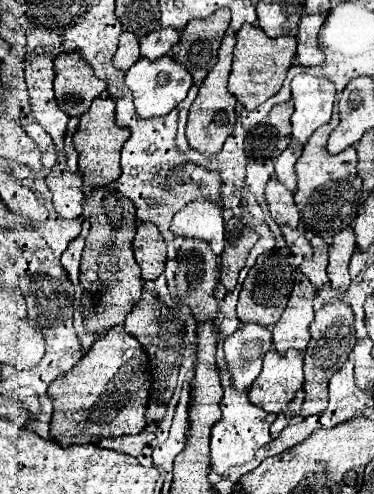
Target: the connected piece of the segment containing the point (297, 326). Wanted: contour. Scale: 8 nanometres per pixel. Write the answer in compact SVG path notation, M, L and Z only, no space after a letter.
M302 277L294 285L288 305L280 321L272 329L272 341L278 355L284 355L288 349L296 349L296 351L306 349L310 339L308 325L314 319L314 309L312 309L314 295L316 295L316 289L306 277Z

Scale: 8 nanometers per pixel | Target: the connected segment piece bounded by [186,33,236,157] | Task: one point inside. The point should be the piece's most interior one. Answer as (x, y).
(211, 119)

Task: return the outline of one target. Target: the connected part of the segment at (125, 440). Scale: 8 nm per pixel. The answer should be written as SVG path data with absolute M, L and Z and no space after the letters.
M142 431L138 435L122 435L122 437L114 437L114 439L104 439L100 441L98 445L100 447L106 447L106 449L112 449L112 451L120 451L120 453L126 453L126 455L132 455L132 457L138 457L142 447L154 439L154 433L148 433L148 431Z

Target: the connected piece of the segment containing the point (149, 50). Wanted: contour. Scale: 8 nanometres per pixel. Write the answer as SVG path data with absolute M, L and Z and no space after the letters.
M160 29L154 33L148 33L140 39L140 57L148 61L156 61L170 53L170 49L178 43L176 29Z

